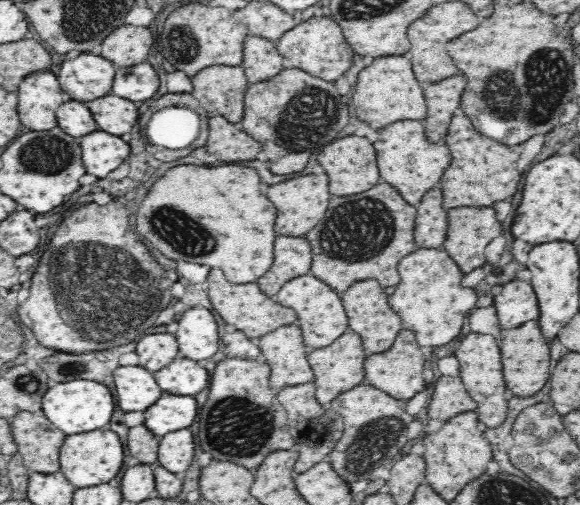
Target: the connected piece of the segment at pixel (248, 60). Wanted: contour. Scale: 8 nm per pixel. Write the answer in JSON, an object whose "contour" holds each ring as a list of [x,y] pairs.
{"contour":[[[248,34],[243,45],[242,68],[249,84],[267,81],[286,66],[278,52],[276,41]]]}

